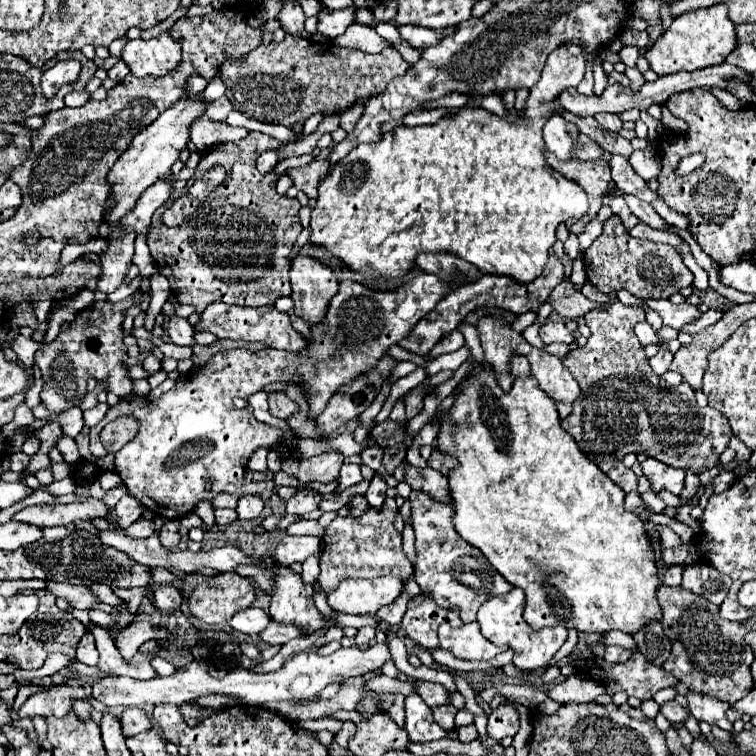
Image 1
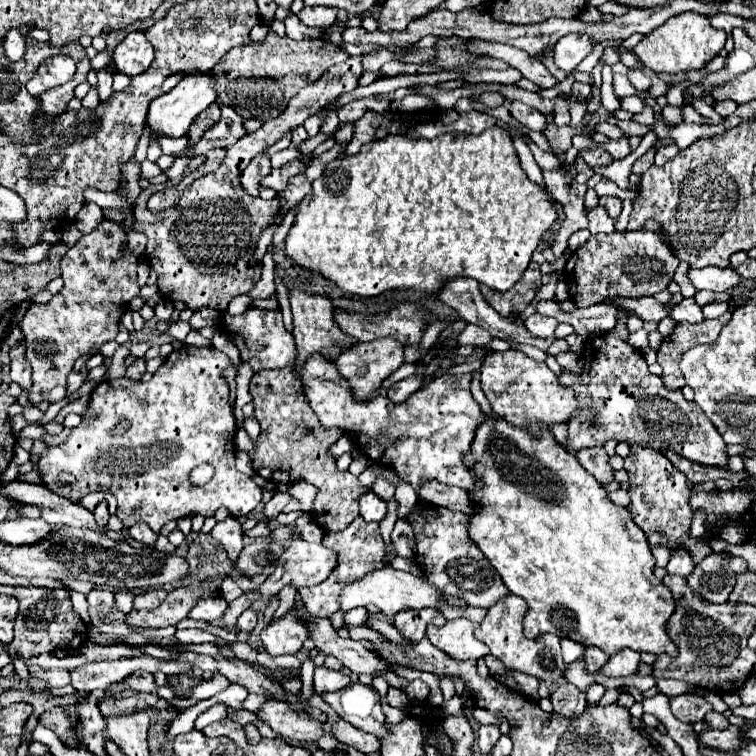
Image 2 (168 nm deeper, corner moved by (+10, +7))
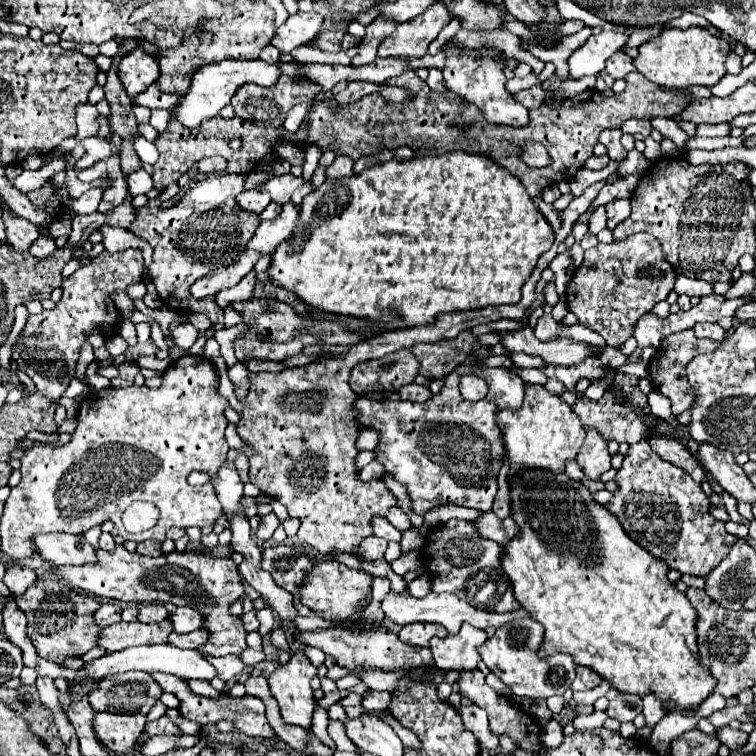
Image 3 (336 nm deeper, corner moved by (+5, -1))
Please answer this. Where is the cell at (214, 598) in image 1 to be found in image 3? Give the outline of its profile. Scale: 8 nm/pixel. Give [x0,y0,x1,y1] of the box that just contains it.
[97,622,171,654]

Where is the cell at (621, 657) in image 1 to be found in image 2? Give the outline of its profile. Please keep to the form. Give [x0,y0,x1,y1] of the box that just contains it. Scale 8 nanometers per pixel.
[584,646,608,672]

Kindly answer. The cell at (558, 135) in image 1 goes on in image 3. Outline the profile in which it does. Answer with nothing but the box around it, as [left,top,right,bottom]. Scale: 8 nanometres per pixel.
[441,42,529,126]

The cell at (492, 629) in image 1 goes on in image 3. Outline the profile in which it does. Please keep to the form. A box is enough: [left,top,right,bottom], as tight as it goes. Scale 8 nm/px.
[479,618,575,700]

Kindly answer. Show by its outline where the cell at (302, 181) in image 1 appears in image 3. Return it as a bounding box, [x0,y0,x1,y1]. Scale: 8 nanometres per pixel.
[259,174,303,204]

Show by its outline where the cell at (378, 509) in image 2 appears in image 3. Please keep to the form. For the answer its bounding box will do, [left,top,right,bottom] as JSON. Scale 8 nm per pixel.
[373,516,401,542]

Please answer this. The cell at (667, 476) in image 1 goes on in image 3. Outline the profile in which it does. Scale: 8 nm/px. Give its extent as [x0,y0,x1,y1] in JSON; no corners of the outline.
[605,442,737,576]

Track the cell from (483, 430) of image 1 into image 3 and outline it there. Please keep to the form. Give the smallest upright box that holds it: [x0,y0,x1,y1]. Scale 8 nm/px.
[503,470,717,710]

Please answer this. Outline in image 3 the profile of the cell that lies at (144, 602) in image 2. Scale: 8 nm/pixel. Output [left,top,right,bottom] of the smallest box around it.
[139,604,169,624]

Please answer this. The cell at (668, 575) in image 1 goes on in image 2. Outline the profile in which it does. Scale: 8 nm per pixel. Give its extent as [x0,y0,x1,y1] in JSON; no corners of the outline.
[666,550,694,576]

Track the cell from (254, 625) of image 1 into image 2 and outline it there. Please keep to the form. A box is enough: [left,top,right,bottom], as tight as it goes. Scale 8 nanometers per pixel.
[190,596,228,622]

